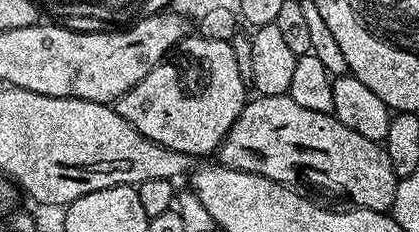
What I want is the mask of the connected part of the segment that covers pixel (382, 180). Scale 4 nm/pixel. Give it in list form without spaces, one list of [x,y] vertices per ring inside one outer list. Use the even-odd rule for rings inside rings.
[[[289,93],[251,97],[226,133],[226,139],[216,151],[216,158],[223,166],[259,174],[273,182],[307,182],[310,186],[323,186],[326,190],[347,194],[354,201],[351,203],[363,210],[375,210],[385,214],[394,209],[399,179],[392,168],[392,160],[388,160],[385,145],[368,140],[368,136],[360,136],[360,132],[352,132],[348,124],[344,124],[333,114],[311,112],[309,108],[296,104],[296,100],[292,100]]]

